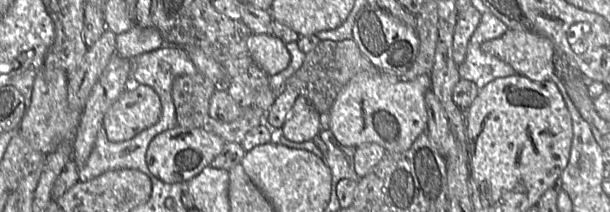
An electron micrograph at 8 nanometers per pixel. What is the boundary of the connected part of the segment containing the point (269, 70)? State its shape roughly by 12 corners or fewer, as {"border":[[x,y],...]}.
{"border":[[252,34],[248,55],[268,76],[290,64],[286,44]]}

